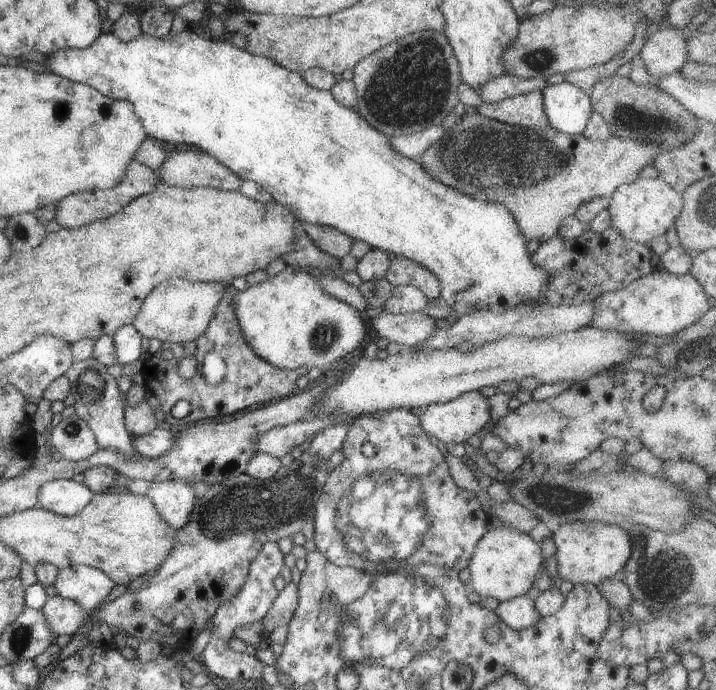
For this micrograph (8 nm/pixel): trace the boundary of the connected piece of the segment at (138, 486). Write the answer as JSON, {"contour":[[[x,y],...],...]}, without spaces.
{"contour":[[[118,473],[113,486],[120,486],[128,490],[128,493],[148,496],[153,500],[160,518],[176,531],[188,524],[190,514],[196,506],[193,484],[186,481],[145,481]]]}

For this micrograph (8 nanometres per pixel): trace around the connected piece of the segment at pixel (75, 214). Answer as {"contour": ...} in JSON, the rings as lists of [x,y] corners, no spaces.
{"contour":[[[136,159],[130,160],[130,164],[128,164],[128,168],[126,168],[126,176],[124,176],[124,180],[122,180],[118,186],[109,189],[96,189],[92,192],[72,193],[66,196],[66,198],[62,198],[62,200],[56,203],[55,219],[58,224],[62,224],[62,226],[72,226],[72,228],[84,226],[88,224],[88,222],[102,220],[123,209],[124,206],[130,204],[130,202],[138,198],[138,196],[152,192],[159,183],[160,178],[158,178],[158,174],[156,174],[154,169],[140,164]]]}

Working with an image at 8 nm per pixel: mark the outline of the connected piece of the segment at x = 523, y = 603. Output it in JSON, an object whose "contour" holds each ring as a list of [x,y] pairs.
{"contour":[[[527,595],[500,601],[495,611],[498,618],[514,630],[524,630],[536,624],[541,617],[535,607],[535,602]]]}

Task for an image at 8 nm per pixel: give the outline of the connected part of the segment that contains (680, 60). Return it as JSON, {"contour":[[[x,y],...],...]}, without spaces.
{"contour":[[[670,26],[650,36],[638,55],[648,74],[658,78],[681,71],[688,61],[686,40],[678,34],[677,29]]]}

